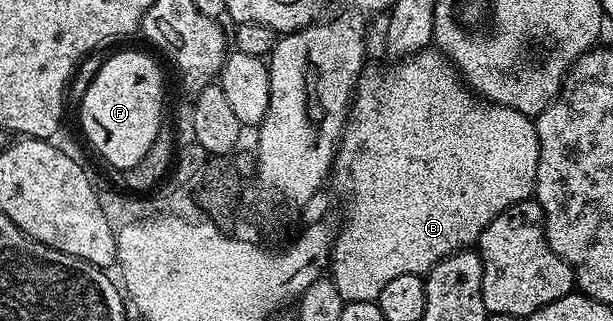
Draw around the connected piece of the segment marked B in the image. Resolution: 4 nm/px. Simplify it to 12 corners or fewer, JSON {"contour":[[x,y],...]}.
{"contour":[[414,51],[357,76],[333,157],[346,303],[530,198],[530,116]]}

